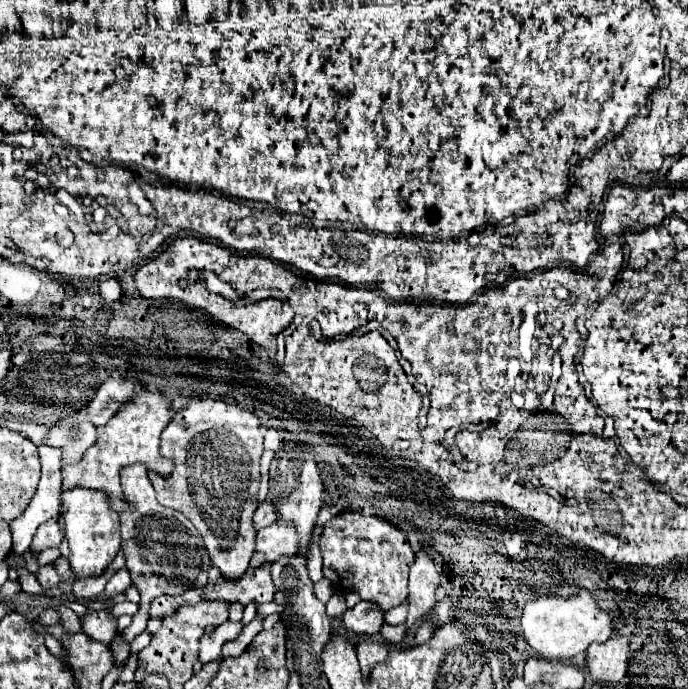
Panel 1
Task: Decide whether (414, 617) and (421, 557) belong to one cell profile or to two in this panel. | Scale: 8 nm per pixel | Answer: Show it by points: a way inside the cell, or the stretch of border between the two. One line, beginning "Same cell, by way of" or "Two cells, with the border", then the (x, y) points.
Same cell, by way of (423, 588)

